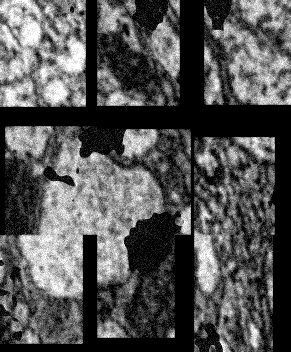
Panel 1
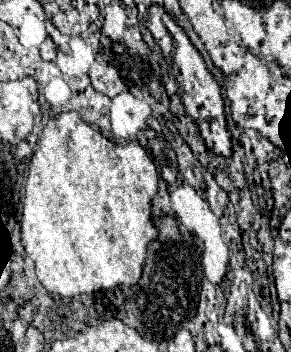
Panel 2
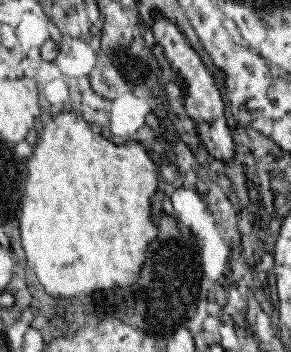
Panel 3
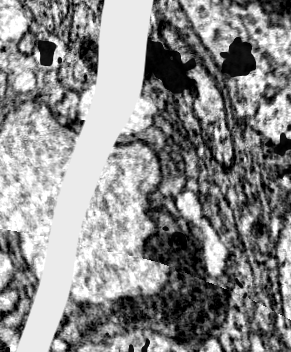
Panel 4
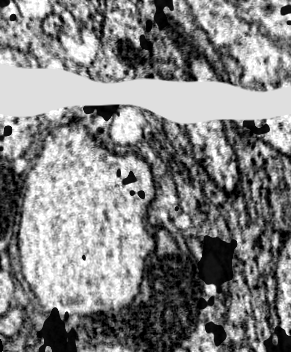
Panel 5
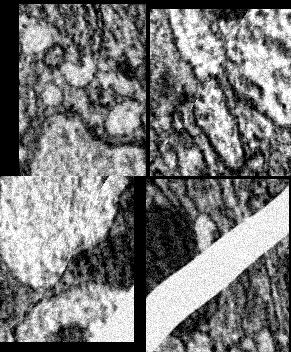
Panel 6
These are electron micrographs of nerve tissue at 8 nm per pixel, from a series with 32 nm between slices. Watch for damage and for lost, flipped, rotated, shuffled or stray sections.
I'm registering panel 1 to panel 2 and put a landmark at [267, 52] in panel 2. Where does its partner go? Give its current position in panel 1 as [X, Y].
[266, 28]

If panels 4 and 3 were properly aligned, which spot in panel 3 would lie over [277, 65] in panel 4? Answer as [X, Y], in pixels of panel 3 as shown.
[274, 66]

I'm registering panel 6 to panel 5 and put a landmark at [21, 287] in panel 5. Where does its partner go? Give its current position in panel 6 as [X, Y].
[0, 266]

